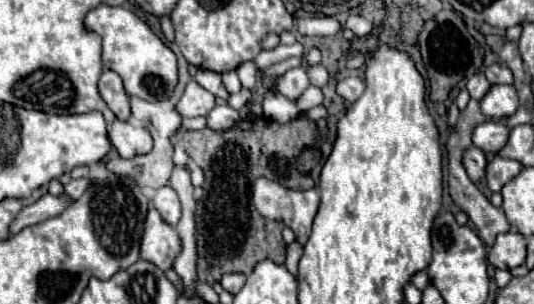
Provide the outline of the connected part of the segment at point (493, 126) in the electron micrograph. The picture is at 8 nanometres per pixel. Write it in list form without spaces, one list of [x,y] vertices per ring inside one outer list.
[[[487,120],[479,124],[473,132],[473,144],[481,148],[485,154],[497,154],[503,144],[507,144],[509,128],[497,120]]]

